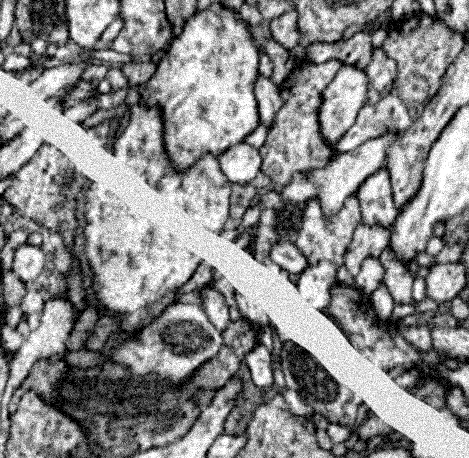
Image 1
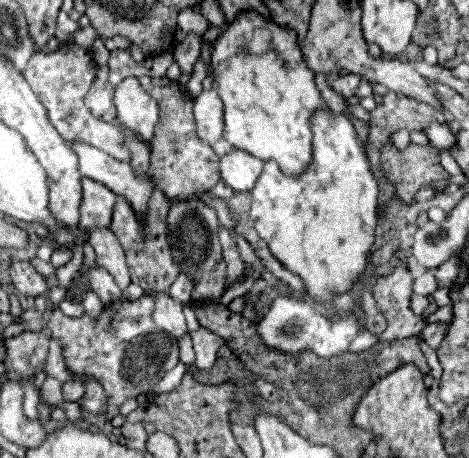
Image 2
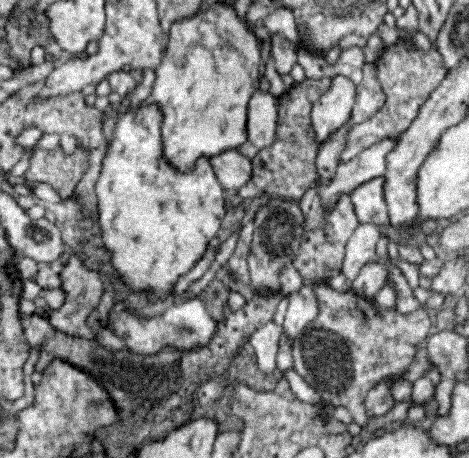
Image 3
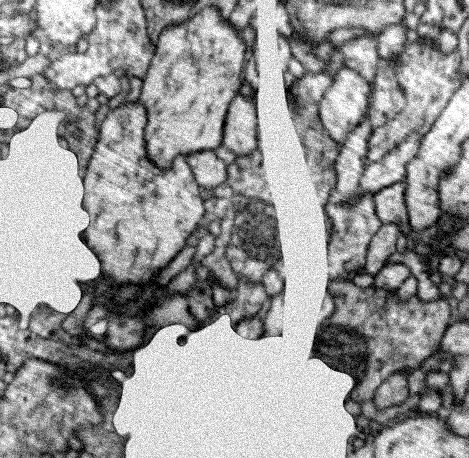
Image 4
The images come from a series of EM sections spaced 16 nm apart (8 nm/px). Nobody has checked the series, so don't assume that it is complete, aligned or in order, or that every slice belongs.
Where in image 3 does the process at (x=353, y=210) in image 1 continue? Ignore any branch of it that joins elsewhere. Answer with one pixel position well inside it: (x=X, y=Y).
(x=326, y=233)

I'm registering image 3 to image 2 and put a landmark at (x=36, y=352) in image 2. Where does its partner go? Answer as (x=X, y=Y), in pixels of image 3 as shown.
(x=439, y=351)

